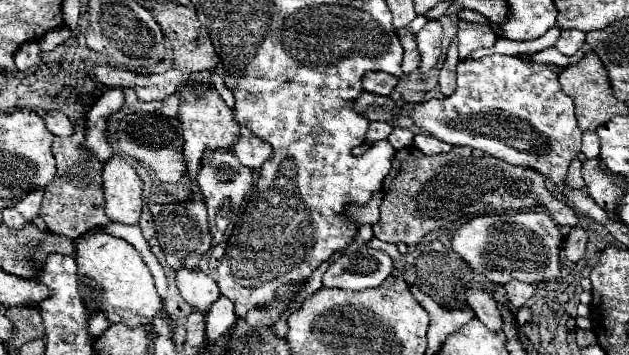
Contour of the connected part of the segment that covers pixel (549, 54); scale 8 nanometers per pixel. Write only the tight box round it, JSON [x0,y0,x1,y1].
[522,47,584,68]

